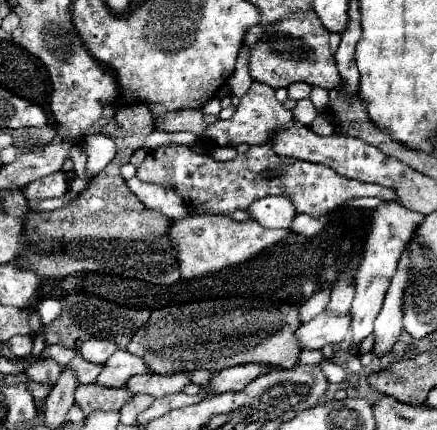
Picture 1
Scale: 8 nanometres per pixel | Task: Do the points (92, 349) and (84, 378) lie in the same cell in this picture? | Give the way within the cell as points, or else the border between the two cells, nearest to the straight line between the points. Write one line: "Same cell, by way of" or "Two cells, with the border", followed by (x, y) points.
Two cells, with the border (77, 354), (80, 354), (81, 356), (83, 356), (85, 360), (88, 360), (93, 364), (104, 365)

